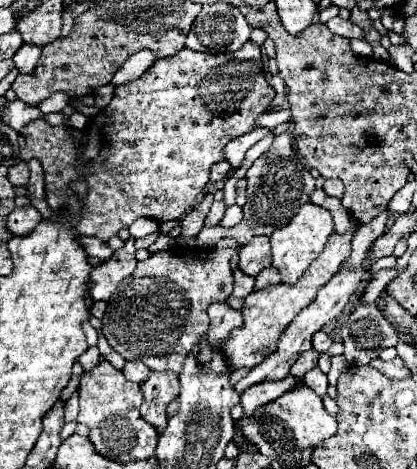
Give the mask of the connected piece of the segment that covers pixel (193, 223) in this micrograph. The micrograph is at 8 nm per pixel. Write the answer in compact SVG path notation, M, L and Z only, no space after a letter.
M205 194L205 198L181 220L181 236L197 236L203 228L203 220L209 214L209 208L213 204L213 194Z

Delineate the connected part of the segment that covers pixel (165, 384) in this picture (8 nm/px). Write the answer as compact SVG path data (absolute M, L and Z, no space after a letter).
M151 372L151 376L141 384L141 392L143 392L141 416L149 424L153 424L157 432L161 432L163 426L167 424L165 408L179 394L177 374L175 372Z

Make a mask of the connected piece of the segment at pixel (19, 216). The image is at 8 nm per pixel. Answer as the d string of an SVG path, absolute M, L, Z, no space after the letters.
M29 204L29 206L23 206L23 208L15 208L7 220L9 220L9 226L7 226L9 232L25 236L41 222L41 214L37 212L37 208L33 208Z

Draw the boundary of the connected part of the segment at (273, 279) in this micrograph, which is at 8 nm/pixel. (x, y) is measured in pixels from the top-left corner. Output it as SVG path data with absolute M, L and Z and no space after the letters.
M267 268L267 270L263 270L263 272L257 276L257 284L255 284L255 288L259 290L259 288L265 288L265 286L269 286L269 284L277 284L277 282L281 282L279 270L275 270L275 268Z

